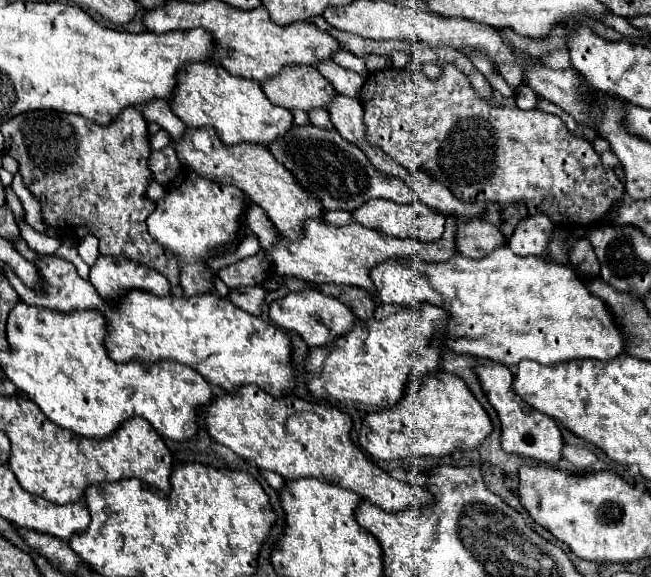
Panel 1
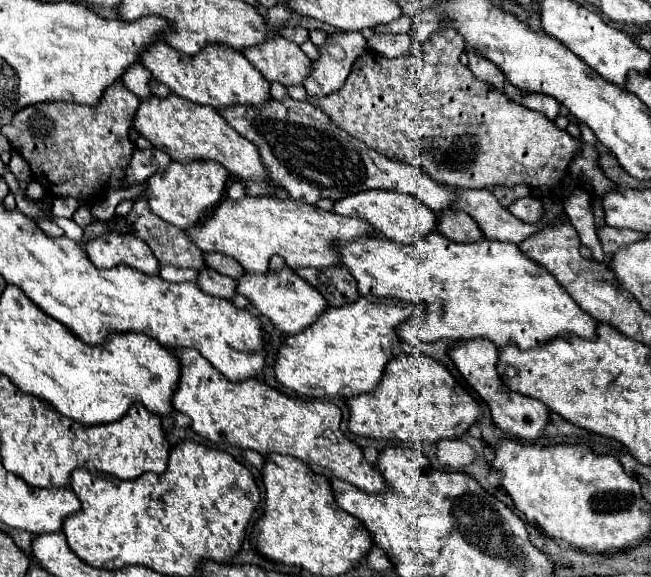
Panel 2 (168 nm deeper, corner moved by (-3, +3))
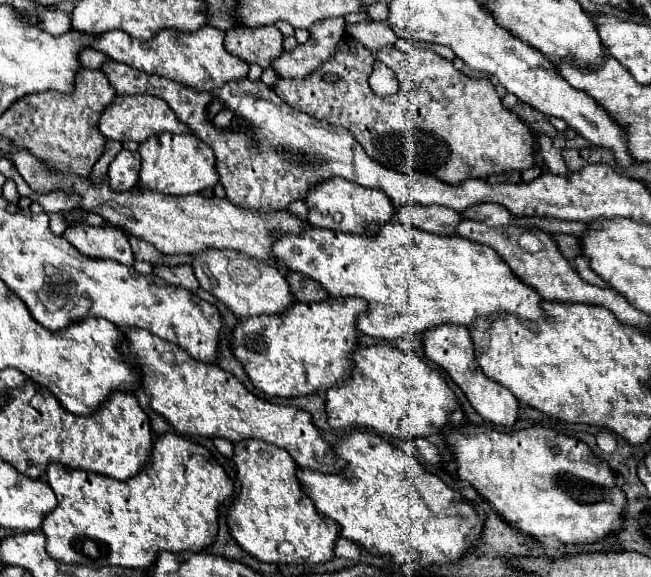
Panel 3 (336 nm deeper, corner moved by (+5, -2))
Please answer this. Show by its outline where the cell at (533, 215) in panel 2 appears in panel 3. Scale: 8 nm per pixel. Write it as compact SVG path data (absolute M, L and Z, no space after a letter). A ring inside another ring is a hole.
M477 204L473 208L467 208L465 212L459 212L463 218L471 218L477 222L485 222L489 226L505 226L511 222L511 214L509 210L505 210L505 206L501 204Z

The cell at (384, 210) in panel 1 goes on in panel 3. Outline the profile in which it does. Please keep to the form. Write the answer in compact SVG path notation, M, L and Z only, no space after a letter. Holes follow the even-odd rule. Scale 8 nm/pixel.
M333 178L333 180L323 180L321 184L315 184L309 190L309 196L305 196L305 204L309 208L307 222L311 226L319 228L331 228L331 230L341 230L341 232L375 232L379 224L385 224L393 218L393 206L391 200L387 198L385 192L381 190L369 190L359 184Z

